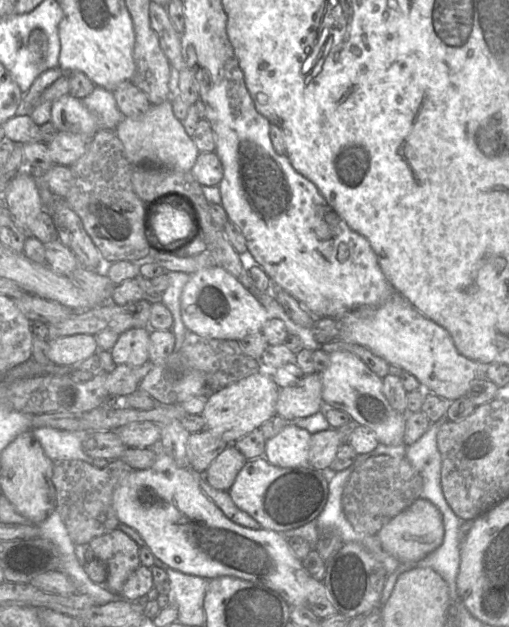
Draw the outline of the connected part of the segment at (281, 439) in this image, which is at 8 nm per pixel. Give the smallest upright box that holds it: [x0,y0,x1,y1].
[264,424,311,468]

